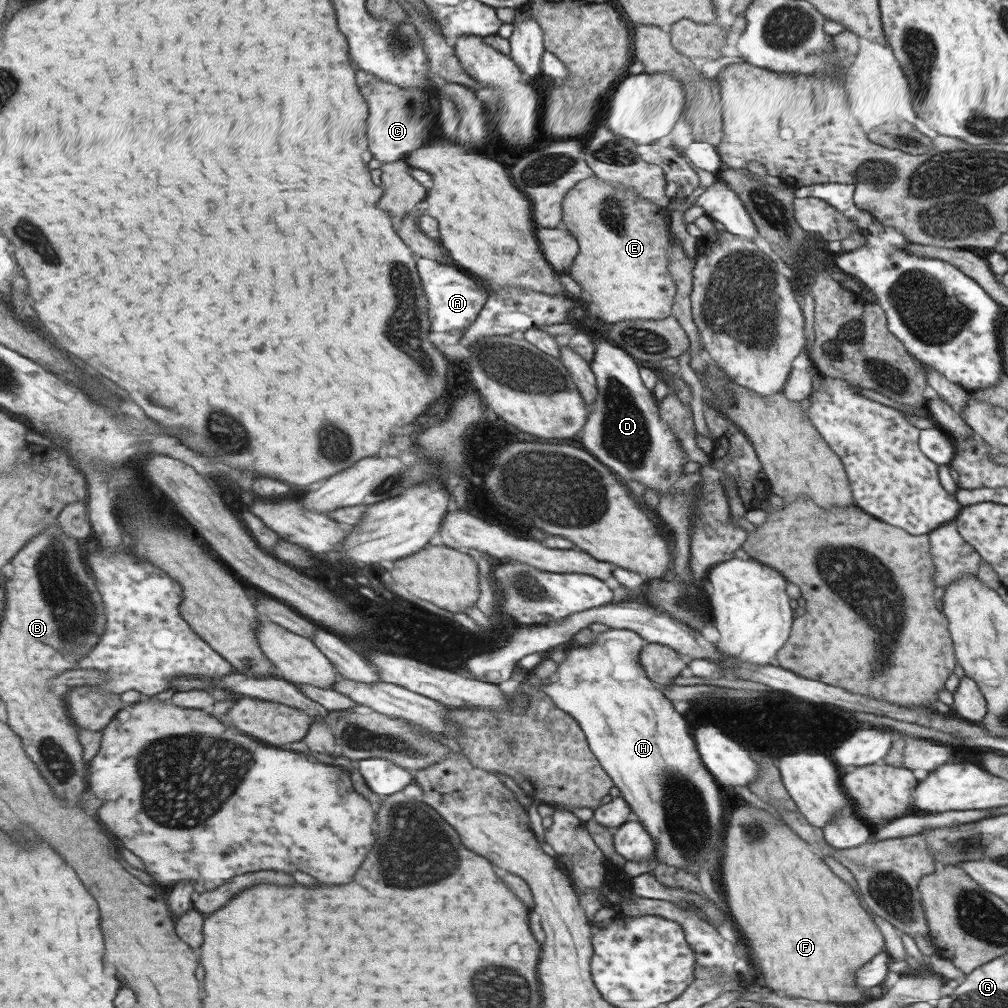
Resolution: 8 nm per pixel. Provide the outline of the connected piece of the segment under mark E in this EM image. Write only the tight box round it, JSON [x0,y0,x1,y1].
[561,176,675,322]

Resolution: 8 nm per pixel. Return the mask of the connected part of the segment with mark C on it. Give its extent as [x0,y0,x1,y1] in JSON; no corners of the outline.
[358,73,431,163]

